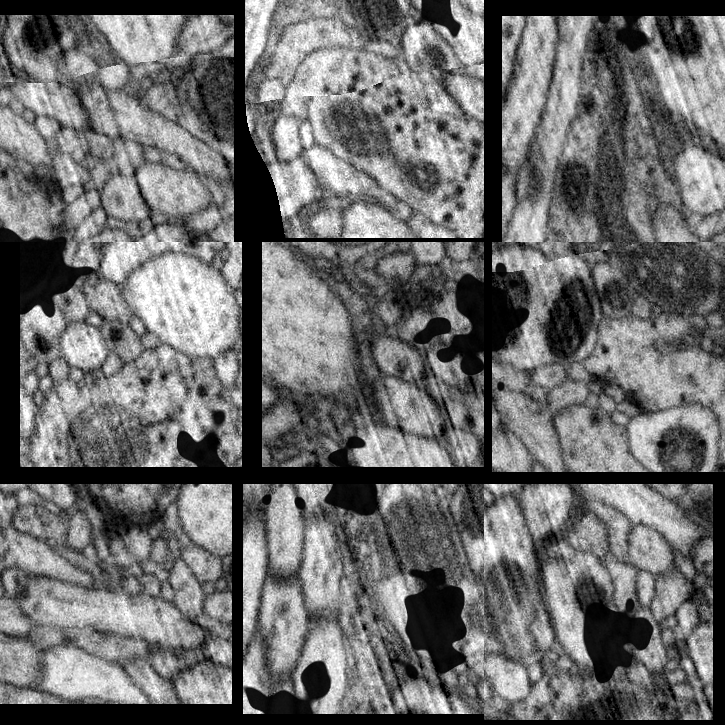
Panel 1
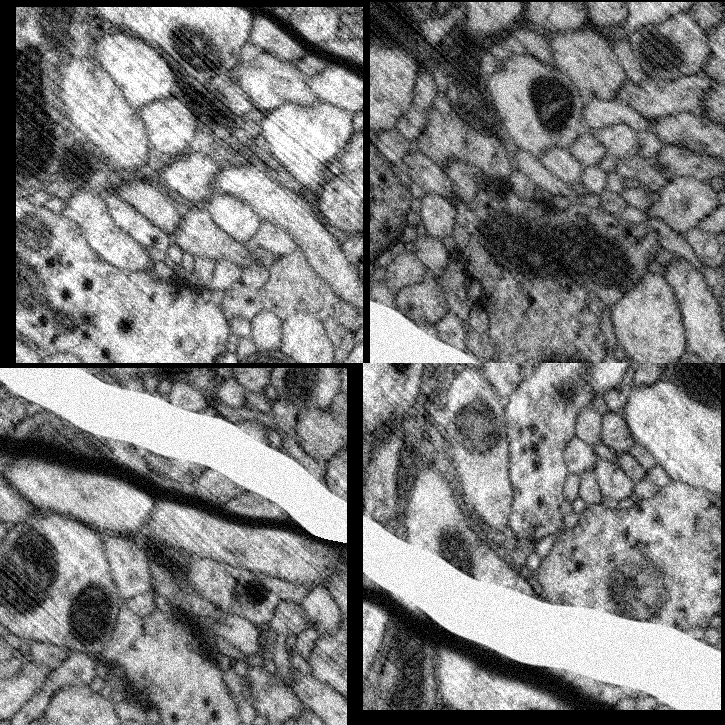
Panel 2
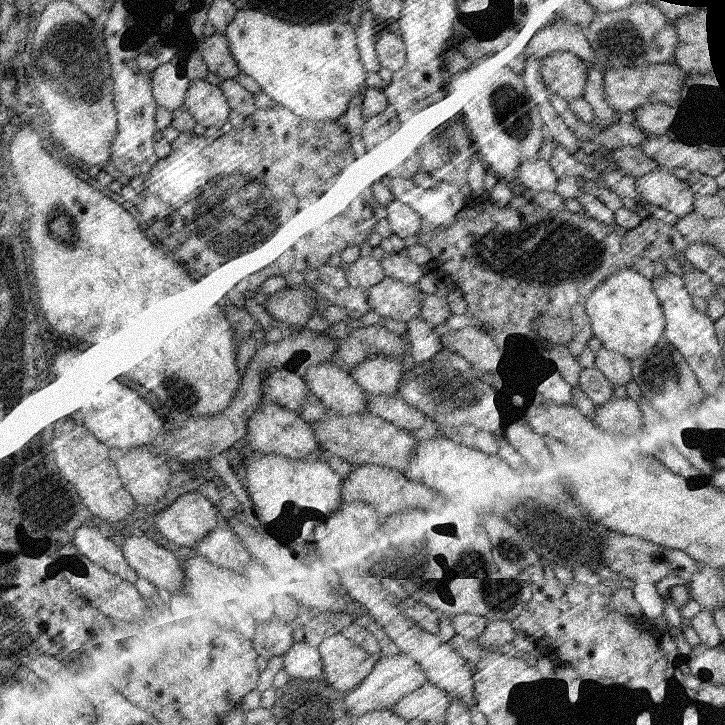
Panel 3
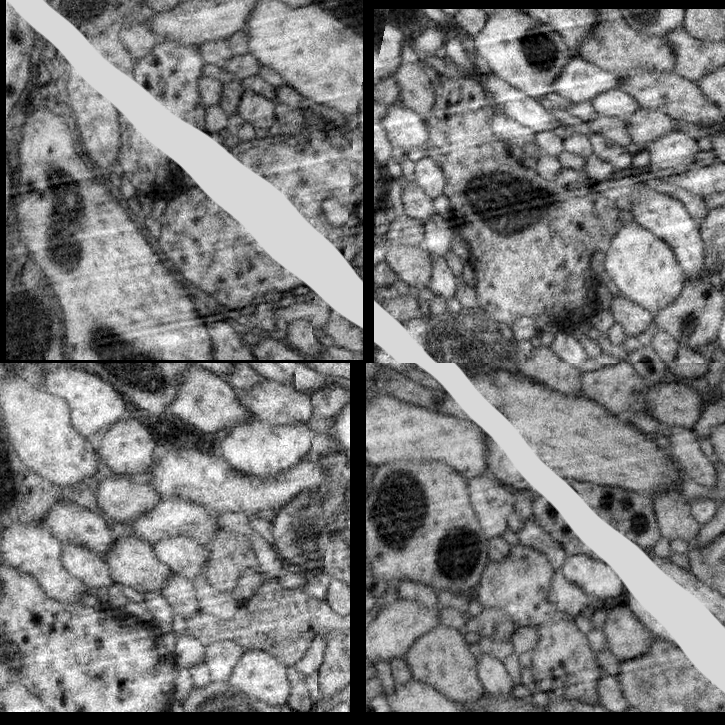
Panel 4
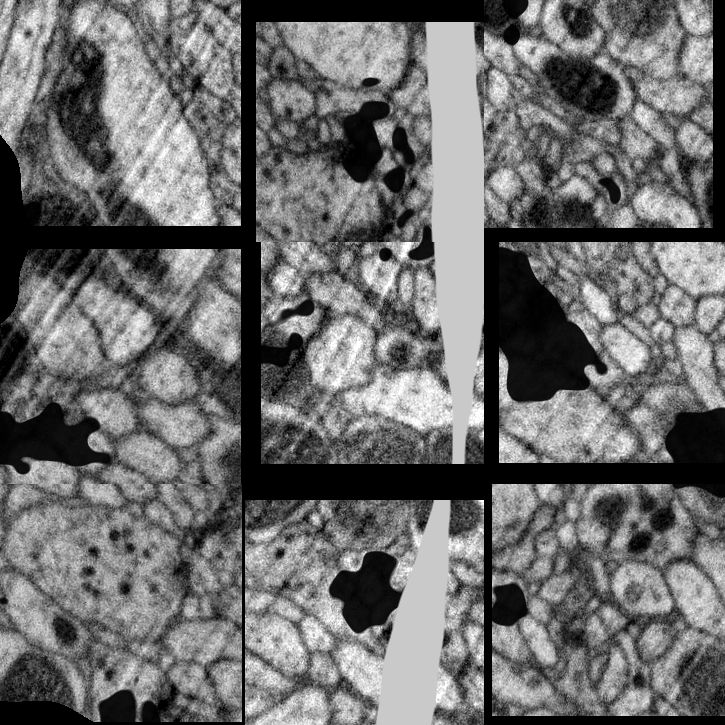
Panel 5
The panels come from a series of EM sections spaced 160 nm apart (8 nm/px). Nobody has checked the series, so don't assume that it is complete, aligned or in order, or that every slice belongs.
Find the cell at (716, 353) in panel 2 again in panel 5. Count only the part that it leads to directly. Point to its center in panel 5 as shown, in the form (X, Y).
(655, 203)

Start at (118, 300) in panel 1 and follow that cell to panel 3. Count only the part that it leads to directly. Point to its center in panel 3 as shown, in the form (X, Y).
(213, 50)

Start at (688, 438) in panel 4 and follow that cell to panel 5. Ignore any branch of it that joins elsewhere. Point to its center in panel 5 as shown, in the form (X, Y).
(695, 351)

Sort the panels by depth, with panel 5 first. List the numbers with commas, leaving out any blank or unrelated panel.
5, 4, 2, 3, 1

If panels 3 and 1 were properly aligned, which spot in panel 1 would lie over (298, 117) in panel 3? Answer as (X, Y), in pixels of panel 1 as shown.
(168, 350)

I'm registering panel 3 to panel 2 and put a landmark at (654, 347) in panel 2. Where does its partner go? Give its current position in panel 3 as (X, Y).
(624, 333)

